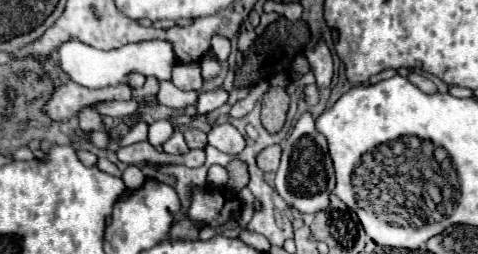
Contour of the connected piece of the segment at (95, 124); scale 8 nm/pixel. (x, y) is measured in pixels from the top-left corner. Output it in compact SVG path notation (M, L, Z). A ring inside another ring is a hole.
M86 108L78 114L80 118L80 128L90 132L90 130L100 130L100 132L106 132L104 128L104 116L100 112L96 112L94 108Z

